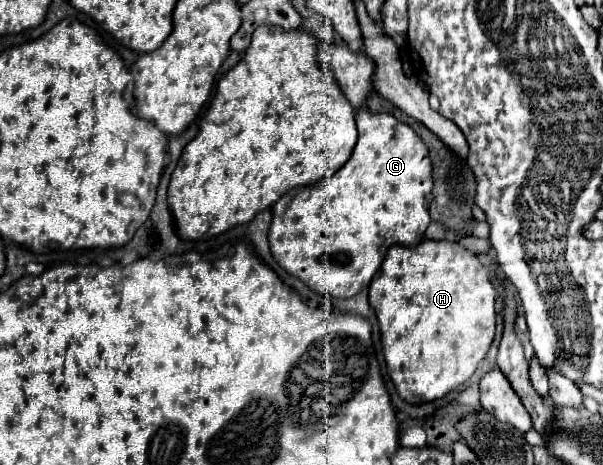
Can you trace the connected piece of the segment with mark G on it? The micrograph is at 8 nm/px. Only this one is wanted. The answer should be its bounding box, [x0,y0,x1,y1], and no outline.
[269,107,431,299]

